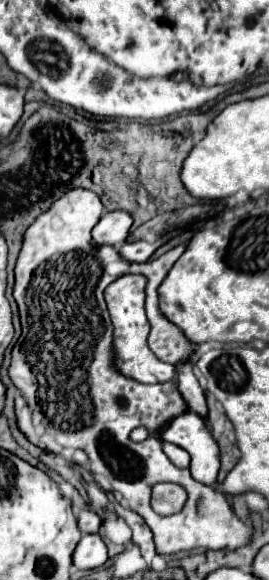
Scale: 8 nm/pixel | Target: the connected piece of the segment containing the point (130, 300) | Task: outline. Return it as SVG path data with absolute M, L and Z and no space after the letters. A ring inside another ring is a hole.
M128 274L122 276L118 280L114 280L106 290L106 304L110 310L110 318L112 318L112 326L114 326L114 334L112 334L112 348L114 348L114 368L122 374L128 376L132 380L138 382L146 382L146 384L156 384L156 382L168 382L174 378L174 366L158 360L148 344L146 344L146 336L148 336L148 320L145 313L145 288L146 278L140 274Z

